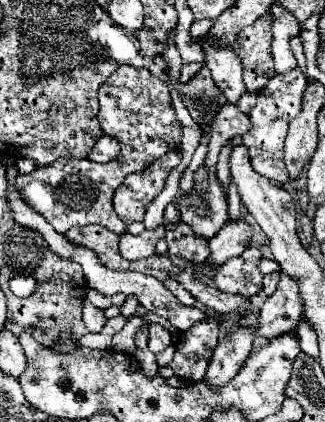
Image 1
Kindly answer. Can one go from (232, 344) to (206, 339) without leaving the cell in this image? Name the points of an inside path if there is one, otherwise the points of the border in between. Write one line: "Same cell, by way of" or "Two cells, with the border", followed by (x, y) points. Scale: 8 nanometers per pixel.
Two cells, with the border (203, 381), (208, 366), (210, 365), (210, 360), (212, 359), (214, 350), (218, 345), (220, 335)

